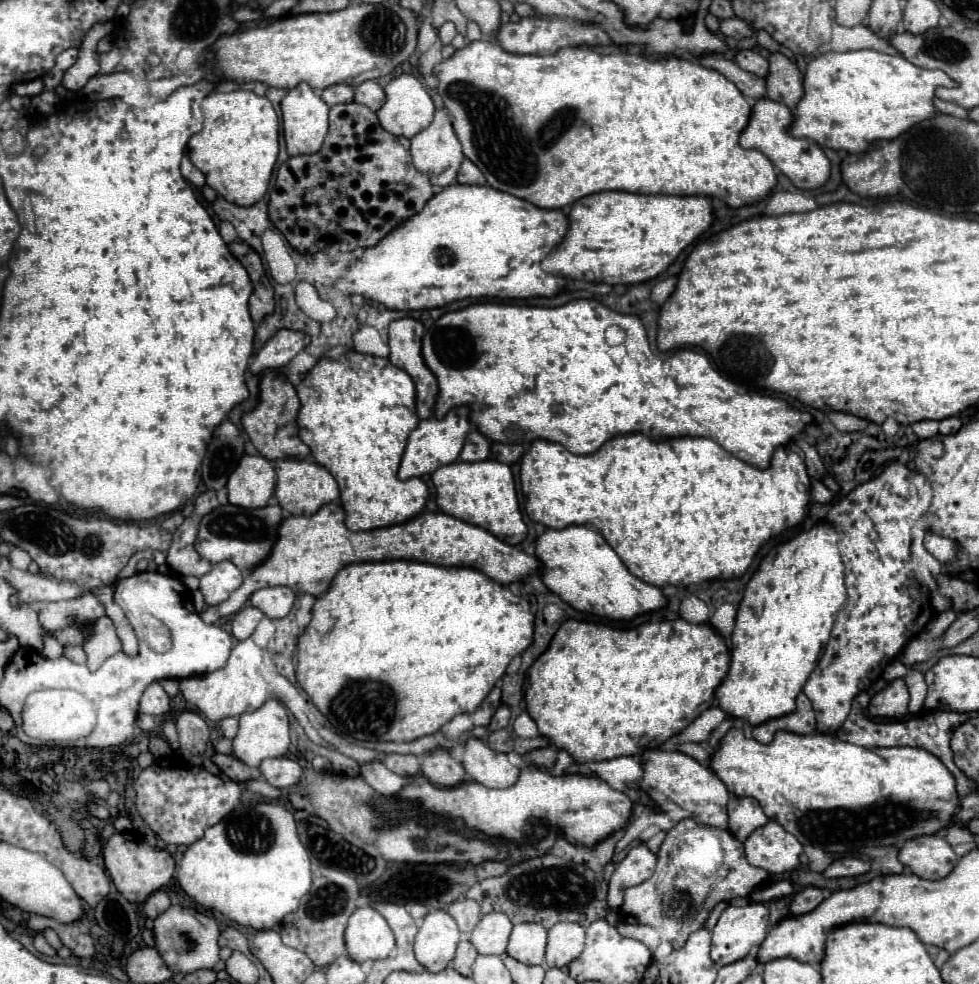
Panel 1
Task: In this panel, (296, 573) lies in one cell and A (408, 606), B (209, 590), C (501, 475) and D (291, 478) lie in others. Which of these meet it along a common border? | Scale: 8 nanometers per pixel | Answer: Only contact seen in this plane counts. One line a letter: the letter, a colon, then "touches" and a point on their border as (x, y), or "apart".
A: touches (451, 566)
B: touches (229, 595)
C: touches (480, 527)
D: touches (314, 512)

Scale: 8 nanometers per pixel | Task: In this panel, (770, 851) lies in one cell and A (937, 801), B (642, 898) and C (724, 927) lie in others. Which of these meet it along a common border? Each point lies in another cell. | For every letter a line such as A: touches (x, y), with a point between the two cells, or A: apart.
A: touches (787, 831)
B: touches (755, 865)
C: apart

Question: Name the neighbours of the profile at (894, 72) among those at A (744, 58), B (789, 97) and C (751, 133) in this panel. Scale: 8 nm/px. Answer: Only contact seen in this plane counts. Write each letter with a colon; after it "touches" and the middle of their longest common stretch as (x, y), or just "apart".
A: apart
B: touches (803, 89)
C: touches (802, 137)

